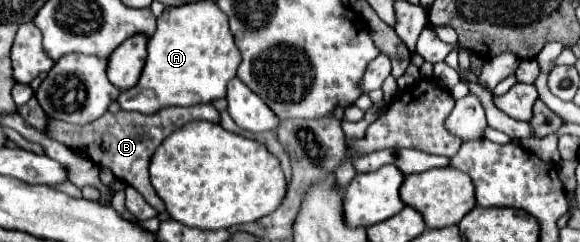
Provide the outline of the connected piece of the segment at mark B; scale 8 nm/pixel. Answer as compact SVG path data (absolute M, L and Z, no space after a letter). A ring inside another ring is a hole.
M198 104L196 108L166 108L164 112L158 112L156 116L144 116L140 112L120 110L116 114L104 112L100 116L100 120L94 120L92 124L86 124L86 126L76 126L76 124L60 122L56 118L48 118L46 132L48 132L48 138L90 158L98 168L108 168L116 178L120 178L128 186L136 188L152 208L156 208L158 212L164 212L164 204L156 196L156 190L150 184L148 164L150 164L150 158L156 152L156 148L172 132L180 130L190 120L206 120L212 124L220 124L220 112L212 104Z

